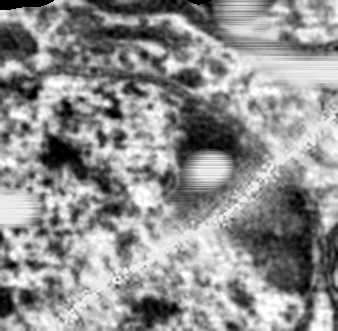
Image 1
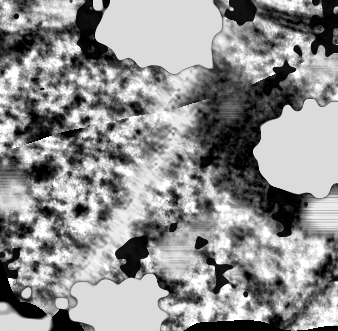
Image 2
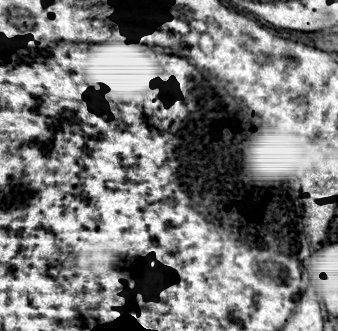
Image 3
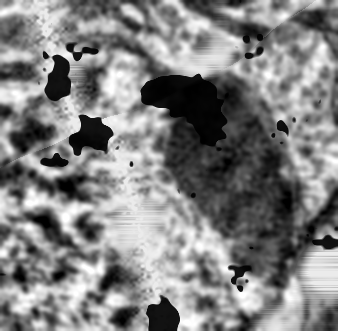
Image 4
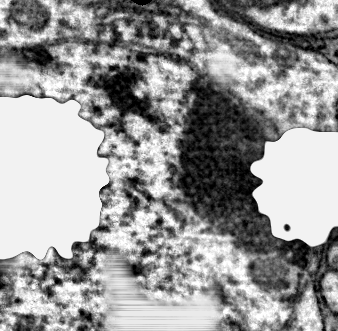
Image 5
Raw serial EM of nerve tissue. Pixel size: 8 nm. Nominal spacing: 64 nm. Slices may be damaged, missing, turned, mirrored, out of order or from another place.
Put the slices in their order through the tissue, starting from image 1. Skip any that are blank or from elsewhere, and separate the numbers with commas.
1, 4, 5, 3, 2

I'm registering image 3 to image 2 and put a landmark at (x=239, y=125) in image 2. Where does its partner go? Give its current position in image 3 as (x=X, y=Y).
(x=203, y=155)

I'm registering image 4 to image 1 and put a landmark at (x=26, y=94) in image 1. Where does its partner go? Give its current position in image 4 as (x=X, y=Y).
(x=18, y=79)

